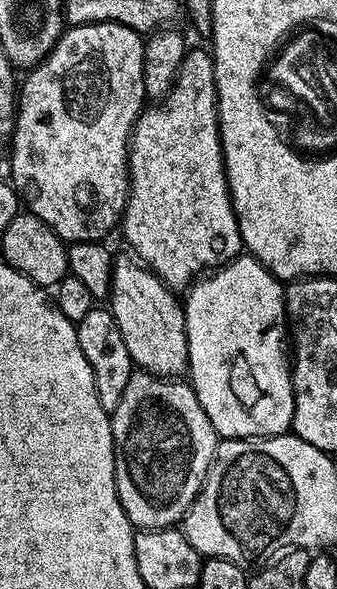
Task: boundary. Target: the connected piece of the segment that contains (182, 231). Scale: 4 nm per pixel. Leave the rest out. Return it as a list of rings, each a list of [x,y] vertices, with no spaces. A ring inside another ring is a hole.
[[[192,48],[187,58],[181,63],[179,73],[175,77],[175,86],[166,97],[152,107],[144,108],[135,120],[135,130],[131,132],[131,144],[127,151],[127,172],[131,174],[131,194],[127,196],[127,210],[123,212],[121,222],[121,233],[127,240],[127,245],[135,249],[134,256],[142,264],[146,265],[151,272],[156,273],[168,287],[173,291],[183,291],[188,288],[200,275],[208,271],[214,271],[220,265],[234,261],[236,257],[244,252],[245,246],[241,239],[241,231],[237,223],[235,208],[231,202],[231,192],[227,186],[227,172],[223,166],[223,148],[219,142],[219,108],[217,107],[217,87],[215,86],[215,58],[211,56],[206,48]]]

